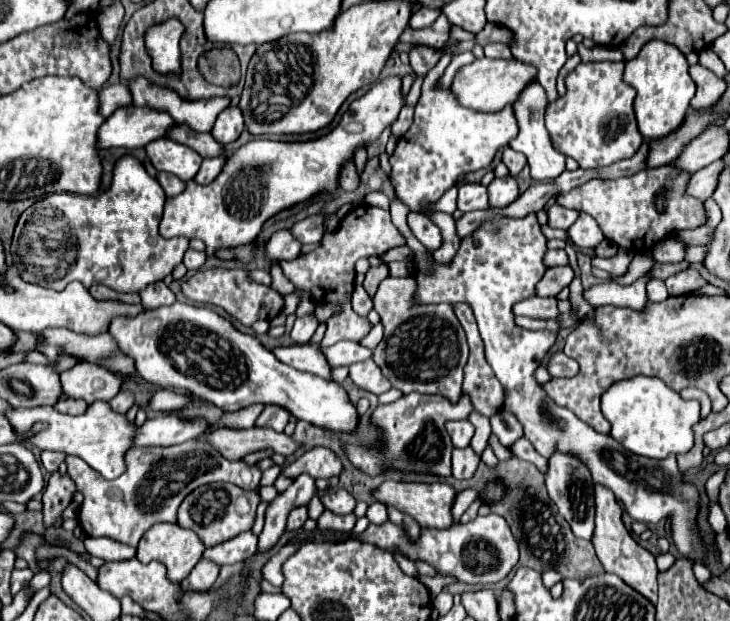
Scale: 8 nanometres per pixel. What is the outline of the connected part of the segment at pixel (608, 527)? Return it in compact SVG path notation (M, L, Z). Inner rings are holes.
M594 485L594 497L596 497L598 519L596 519L596 531L594 531L592 543L596 547L596 555L598 555L604 571L618 575L626 585L630 585L634 591L638 591L642 597L646 597L648 601L652 601L656 605L656 593L658 593L656 557L632 539L632 535L628 533L628 529L622 523L622 507L610 489L604 489L602 485Z

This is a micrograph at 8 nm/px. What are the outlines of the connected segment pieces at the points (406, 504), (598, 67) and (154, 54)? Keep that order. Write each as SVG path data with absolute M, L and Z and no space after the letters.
M384 481L378 491L374 493L376 499L384 505L394 505L402 513L412 515L420 527L434 527L434 529L448 529L454 525L452 517L452 505L456 499L456 489L446 483L396 483L396 481Z
M580 63L574 71L570 71L570 75L566 75L566 95L548 103L546 127L552 133L554 145L578 161L582 169L598 169L632 157L644 141L632 109L636 91L622 81L622 75L624 63Z
M166 19L150 27L144 35L148 55L152 57L152 67L160 75L180 71L180 37L184 35L184 25L178 19Z

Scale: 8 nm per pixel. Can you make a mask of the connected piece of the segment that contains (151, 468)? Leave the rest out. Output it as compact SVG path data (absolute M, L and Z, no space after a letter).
M192 439L174 447L150 447L148 451L132 449L126 457L128 469L114 481L106 481L88 467L80 457L66 457L68 475L74 479L78 491L84 495L78 511L78 523L88 537L108 537L124 545L136 547L142 535L156 523L176 523L180 501L192 489L214 483L230 481L242 489L256 489L262 477L258 465L248 465L242 459L230 461L212 447L208 439Z

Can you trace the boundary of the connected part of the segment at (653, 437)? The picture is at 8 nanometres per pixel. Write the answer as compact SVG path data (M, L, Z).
M638 375L614 383L602 395L602 413L612 425L610 435L628 451L640 457L664 459L668 455L680 455L692 449L692 427L700 421L700 403L684 401L676 391L668 389L656 377Z

